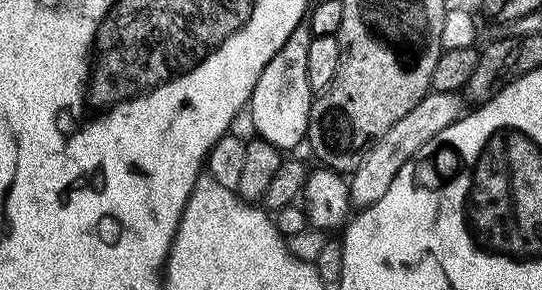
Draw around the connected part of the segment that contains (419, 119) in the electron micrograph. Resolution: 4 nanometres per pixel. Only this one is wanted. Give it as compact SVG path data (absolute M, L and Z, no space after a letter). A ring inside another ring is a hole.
M429 91L428 95L422 98L422 102L418 102L418 106L414 106L414 110L410 110L410 114L406 114L406 118L398 118L398 122L394 122L394 126L390 126L390 130L386 130L383 138L377 140L365 152L360 165L351 169L348 180L349 201L357 209L369 208L371 204L378 202L378 198L382 198L382 194L386 194L386 190L390 190L390 182L394 182L398 170L402 170L405 162L411 156L417 155L424 144L430 142L430 138L434 138L442 130L446 130L446 126L450 126L465 115L464 104L466 105L465 97L459 91Z

